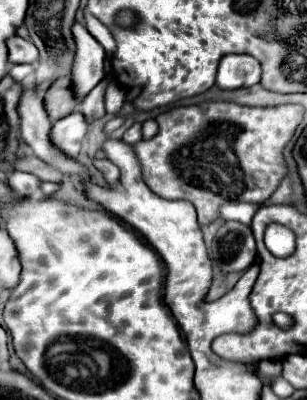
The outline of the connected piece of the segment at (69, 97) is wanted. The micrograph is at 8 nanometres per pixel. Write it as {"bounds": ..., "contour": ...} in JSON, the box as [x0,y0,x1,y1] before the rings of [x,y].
{"bounds":[44,77,78,121],"contour":[[[62,77],[58,81],[54,81],[54,85],[50,85],[50,89],[46,91],[46,101],[44,107],[50,113],[52,121],[58,121],[62,117],[66,117],[68,113],[72,113],[78,105],[78,97],[72,91],[72,81],[70,77]]]}

